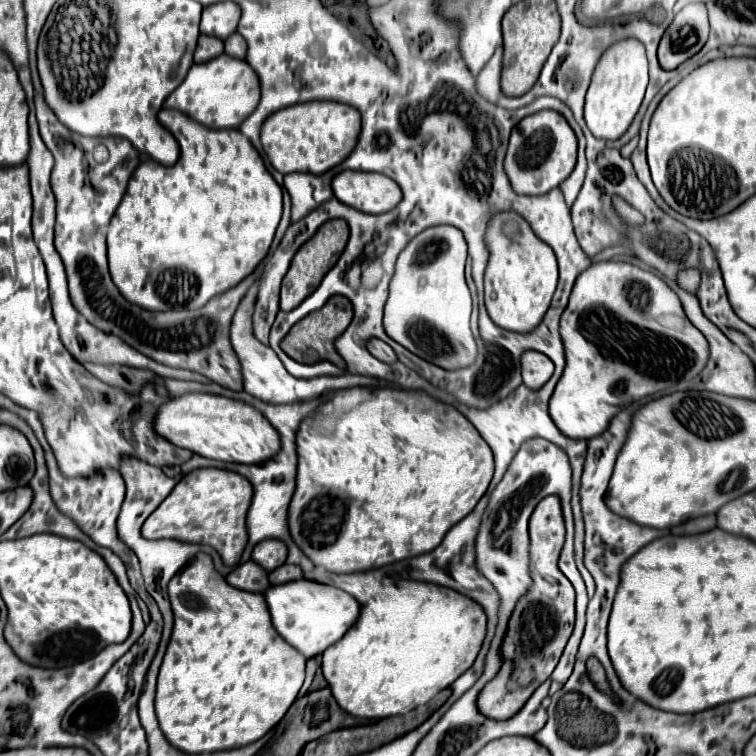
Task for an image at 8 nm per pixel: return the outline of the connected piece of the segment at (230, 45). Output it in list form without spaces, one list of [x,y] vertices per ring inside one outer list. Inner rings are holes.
[[[234,32],[232,36],[228,36],[224,40],[224,44],[226,44],[226,48],[224,48],[226,54],[230,54],[234,58],[244,58],[246,56],[246,40],[238,32]]]

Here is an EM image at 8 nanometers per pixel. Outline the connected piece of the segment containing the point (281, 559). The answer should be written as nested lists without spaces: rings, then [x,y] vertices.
[[[276,538],[262,540],[262,544],[258,544],[252,552],[252,560],[262,564],[268,572],[282,566],[286,562],[286,558],[288,558],[288,548],[282,540],[276,540]]]

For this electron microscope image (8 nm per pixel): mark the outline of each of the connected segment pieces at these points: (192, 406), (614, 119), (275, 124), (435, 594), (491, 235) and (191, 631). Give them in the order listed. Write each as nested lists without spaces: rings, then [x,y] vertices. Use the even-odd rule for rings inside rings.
[[[184,394],[166,402],[156,412],[154,428],[172,444],[222,462],[260,464],[280,450],[278,430],[254,406],[214,394]]]
[[[624,38],[608,46],[596,64],[586,94],[584,118],[590,132],[596,138],[604,138],[604,140],[620,138],[626,132],[626,128],[632,124],[642,104],[646,86],[648,86],[648,60],[646,60],[644,44],[636,38]]]
[[[330,100],[302,102],[282,108],[268,116],[260,130],[262,150],[266,152],[270,164],[280,174],[292,172],[312,172],[324,174],[326,170],[342,164],[354,150],[360,136],[360,112],[354,106]]]
[[[400,580],[396,582],[394,594],[378,598],[376,604],[362,606],[360,620],[322,652],[322,672],[340,708],[352,716],[388,718],[406,714],[416,706],[430,702],[474,664],[486,638],[486,624],[488,618],[484,608],[466,594],[438,584]]]
[[[514,210],[496,212],[494,216],[490,216],[486,234],[484,234],[484,242],[486,242],[486,250],[488,250],[488,262],[486,262],[486,272],[484,272],[484,302],[486,302],[486,310],[492,318],[492,322],[496,326],[512,330],[512,332],[534,330],[542,322],[542,318],[550,306],[552,294],[556,290],[558,266],[556,266],[554,250],[548,244],[544,244],[532,232],[530,224]]]
[[[204,552],[196,554],[196,558],[170,580],[168,594],[174,610],[174,630],[156,688],[156,716],[164,736],[186,754],[230,750],[260,740],[284,718],[296,700],[304,682],[306,658],[272,626],[264,594],[230,586]]]

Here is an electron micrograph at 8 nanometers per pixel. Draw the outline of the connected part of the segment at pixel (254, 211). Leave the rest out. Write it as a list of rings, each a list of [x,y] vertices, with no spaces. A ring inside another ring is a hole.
[[[162,108],[158,112],[158,120],[164,128],[168,128],[174,138],[180,144],[180,158],[174,166],[164,166],[154,160],[142,162],[134,174],[128,181],[128,190],[110,222],[110,230],[108,230],[108,266],[110,266],[110,276],[114,280],[114,284],[118,286],[118,290],[122,292],[122,296],[128,302],[134,302],[146,310],[154,310],[154,312],[162,312],[162,310],[198,310],[202,308],[210,298],[224,294],[226,290],[234,288],[240,280],[244,280],[246,276],[250,276],[254,272],[254,268],[264,260],[264,256],[270,250],[276,226],[280,222],[282,216],[282,188],[274,182],[274,178],[268,174],[268,170],[264,168],[262,158],[258,156],[258,152],[254,150],[254,146],[250,144],[250,140],[240,134],[240,130],[208,130],[206,126],[190,120],[188,116],[184,116],[178,110],[170,110],[170,108]]]

